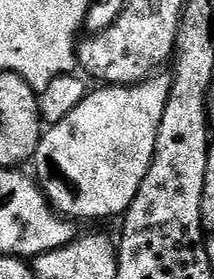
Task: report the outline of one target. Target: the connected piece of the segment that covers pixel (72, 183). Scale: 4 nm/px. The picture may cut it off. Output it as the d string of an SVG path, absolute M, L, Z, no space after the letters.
M153 75L137 85L93 88L84 96L82 103L66 115L66 119L43 130L30 165L36 168L37 185L60 216L76 223L104 221L107 217L119 218L128 210L130 203L134 203L134 195L138 195L138 187L142 187L142 179L146 179L146 171L150 171L150 163L154 159L158 127L162 127L162 111L166 111L171 86L171 76Z

